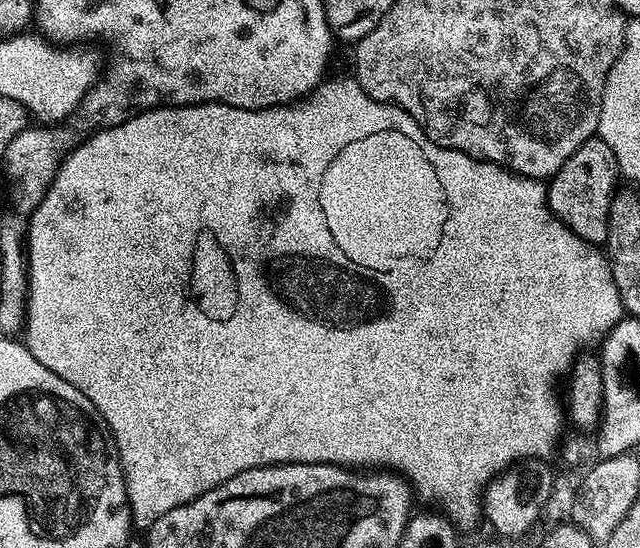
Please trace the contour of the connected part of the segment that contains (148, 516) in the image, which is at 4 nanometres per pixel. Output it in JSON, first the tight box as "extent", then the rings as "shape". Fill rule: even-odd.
{"extent":[23,78,623,530],"shape":[[[349,78],[349,80],[333,80],[333,81],[331,81],[331,80],[332,80],[332,79],[330,79],[330,80],[329,80],[329,81],[328,81],[328,82],[325,82],[325,83],[322,83],[322,84],[321,84],[321,85],[320,85],[320,87],[318,87],[318,88],[317,88],[317,89],[316,89],[316,91],[314,91],[314,92],[313,92],[313,93],[312,93],[312,95],[310,95],[310,96],[309,96],[309,97],[308,97],[308,98],[305,98],[305,99],[302,99],[302,100],[301,100],[301,101],[300,101],[300,102],[294,102],[294,103],[291,103],[291,104],[279,104],[279,105],[277,105],[277,107],[276,107],[276,108],[236,108],[236,107],[235,107],[235,106],[231,106],[231,105],[230,105],[230,104],[215,104],[215,103],[212,103],[212,104],[187,104],[187,105],[184,105],[184,106],[166,106],[166,107],[164,107],[164,108],[150,108],[150,109],[149,109],[149,111],[147,111],[147,112],[138,112],[138,113],[137,113],[137,115],[136,115],[136,116],[130,116],[130,117],[129,117],[129,119],[128,119],[128,120],[126,120],[126,121],[125,121],[125,123],[124,123],[124,124],[116,124],[116,125],[115,125],[115,126],[111,126],[111,127],[110,127],[110,128],[102,128],[102,129],[100,129],[100,130],[97,130],[97,131],[94,131],[94,132],[93,132],[93,133],[92,133],[92,135],[90,135],[90,136],[89,136],[89,137],[88,137],[88,138],[86,138],[86,139],[84,139],[84,140],[82,140],[82,141],[80,141],[80,143],[78,143],[78,144],[77,144],[77,145],[76,145],[76,147],[74,147],[74,148],[73,148],[73,149],[72,149],[72,151],[70,151],[70,152],[69,152],[69,153],[68,153],[68,155],[66,155],[66,156],[65,156],[65,157],[64,157],[64,159],[62,159],[62,160],[61,160],[61,161],[60,161],[60,167],[59,167],[59,168],[58,168],[58,169],[57,169],[57,172],[56,172],[56,173],[54,173],[54,175],[53,175],[53,180],[52,180],[52,181],[51,181],[51,182],[50,182],[50,183],[49,183],[49,188],[48,188],[48,189],[46,189],[46,191],[45,191],[45,197],[43,197],[43,199],[42,199],[42,200],[41,200],[41,201],[40,201],[40,202],[39,202],[39,204],[38,204],[38,206],[37,206],[37,208],[35,208],[35,209],[33,209],[33,212],[32,212],[32,213],[30,213],[30,215],[29,215],[29,216],[28,216],[28,217],[27,217],[27,299],[26,299],[26,301],[25,301],[25,322],[24,322],[24,325],[23,325],[23,343],[24,343],[24,345],[25,345],[25,347],[26,347],[26,348],[29,348],[29,349],[30,349],[30,350],[31,350],[31,354],[35,354],[35,358],[39,358],[39,362],[43,362],[43,366],[47,366],[47,367],[48,367],[48,368],[49,368],[49,369],[50,369],[50,370],[51,370],[51,374],[59,374],[59,378],[63,378],[63,382],[71,382],[71,386],[75,386],[75,390],[79,390],[79,394],[83,394],[83,398],[87,398],[87,402],[91,402],[91,406],[95,406],[95,410],[96,410],[96,411],[97,411],[97,413],[99,413],[99,415],[100,415],[100,416],[101,416],[101,417],[102,417],[102,418],[103,418],[103,422],[104,422],[104,423],[105,423],[105,424],[106,424],[106,426],[108,426],[108,427],[109,427],[109,432],[110,432],[110,434],[111,434],[111,435],[112,435],[112,436],[113,436],[113,441],[114,441],[114,442],[115,442],[115,446],[116,446],[116,447],[117,447],[117,453],[118,453],[118,454],[119,454],[119,458],[120,458],[120,459],[121,459],[121,469],[122,469],[122,470],[123,470],[123,478],[124,478],[124,479],[125,479],[125,489],[126,489],[126,490],[127,490],[127,498],[128,498],[128,499],[129,499],[129,513],[130,513],[130,514],[131,514],[131,518],[132,518],[132,519],[133,519],[133,528],[134,528],[134,529],[137,529],[137,530],[139,530],[139,528],[141,528],[141,530],[147,530],[147,529],[149,529],[149,528],[150,528],[150,527],[151,527],[151,526],[152,526],[152,524],[154,524],[154,523],[155,523],[155,522],[159,522],[159,518],[163,518],[163,514],[167,514],[167,510],[175,510],[175,509],[176,509],[176,508],[178,508],[178,507],[179,507],[179,506],[183,506],[183,505],[184,505],[184,504],[189,504],[189,503],[190,503],[190,502],[191,502],[191,501],[192,501],[192,500],[194,500],[194,499],[195,499],[195,498],[199,498],[199,497],[200,497],[200,496],[202,496],[202,495],[203,495],[203,494],[207,494],[207,490],[215,490],[215,486],[219,486],[219,485],[220,485],[220,484],[222,484],[222,483],[223,483],[223,482],[227,482],[227,481],[228,481],[228,480],[230,480],[230,479],[231,479],[231,478],[235,478],[235,474],[239,474],[239,473],[240,473],[240,472],[246,472],[246,471],[247,471],[247,470],[251,470],[251,469],[252,469],[252,468],[266,468],[266,467],[267,467],[267,465],[268,465],[268,464],[339,464],[339,465],[341,465],[341,467],[342,467],[342,468],[351,468],[351,469],[354,469],[354,470],[392,470],[392,471],[394,471],[394,472],[396,472],[396,473],[398,473],[398,474],[400,474],[400,475],[402,475],[402,476],[404,476],[404,477],[405,477],[405,479],[406,479],[406,480],[408,480],[408,481],[409,481],[409,487],[410,487],[410,489],[412,489],[412,491],[413,491],[413,492],[414,492],[414,493],[415,493],[415,496],[416,496],[416,499],[417,499],[417,500],[418,500],[418,501],[420,501],[420,500],[422,500],[422,502],[423,502],[423,503],[425,503],[425,504],[434,504],[434,506],[435,506],[435,507],[437,507],[437,508],[434,508],[434,509],[437,509],[437,510],[440,510],[440,511],[441,511],[441,512],[442,512],[442,513],[443,513],[443,515],[444,515],[444,517],[445,517],[445,519],[446,519],[446,520],[448,520],[448,521],[449,521],[449,523],[450,523],[450,524],[452,524],[452,525],[453,525],[453,527],[454,527],[454,529],[457,529],[457,530],[462,530],[462,529],[461,529],[461,528],[473,528],[473,527],[475,527],[475,526],[476,526],[476,524],[477,524],[477,519],[479,519],[479,520],[481,520],[481,519],[482,519],[482,516],[483,516],[483,513],[482,513],[482,493],[483,493],[483,491],[484,491],[484,490],[485,490],[485,488],[486,488],[486,487],[487,487],[487,485],[488,485],[488,484],[489,484],[489,481],[491,481],[491,480],[493,480],[493,479],[495,479],[495,478],[496,478],[496,476],[497,476],[497,475],[499,475],[499,474],[500,474],[500,472],[502,472],[502,471],[504,471],[504,470],[505,470],[505,469],[507,469],[507,468],[510,468],[510,467],[512,467],[512,466],[513,466],[513,465],[515,465],[515,464],[517,464],[517,462],[518,462],[518,461],[520,461],[520,460],[528,460],[528,459],[530,459],[530,458],[545,458],[545,457],[548,457],[548,456],[547,456],[547,454],[548,454],[548,452],[549,452],[549,451],[551,451],[551,450],[552,450],[552,448],[553,448],[553,447],[554,447],[554,448],[553,448],[553,451],[554,451],[554,449],[556,449],[556,448],[557,448],[557,447],[558,447],[558,444],[559,444],[559,441],[560,441],[560,440],[561,440],[561,439],[562,439],[562,436],[561,436],[561,420],[562,420],[562,424],[563,424],[563,404],[562,404],[562,401],[561,401],[561,404],[560,404],[560,402],[559,402],[559,401],[557,401],[557,396],[556,396],[556,394],[555,394],[555,393],[553,393],[553,383],[555,383],[555,382],[556,382],[556,380],[557,380],[557,376],[561,376],[561,377],[564,377],[564,376],[565,376],[565,375],[566,375],[566,373],[568,373],[568,371],[569,371],[569,369],[570,369],[570,368],[572,368],[572,366],[573,366],[573,361],[574,361],[574,360],[576,360],[576,359],[577,359],[577,357],[578,357],[578,356],[580,356],[580,355],[581,355],[581,353],[582,353],[582,351],[583,351],[583,350],[589,350],[589,349],[592,349],[592,348],[593,348],[593,347],[594,347],[594,346],[597,346],[597,345],[600,345],[600,343],[601,343],[601,341],[602,341],[602,340],[604,340],[604,338],[605,338],[605,335],[607,335],[607,334],[608,334],[608,333],[609,333],[609,332],[610,332],[610,330],[611,330],[611,329],[613,329],[613,328],[614,328],[614,327],[615,327],[615,326],[616,326],[616,324],[618,324],[618,323],[619,323],[619,321],[620,321],[620,320],[621,320],[621,319],[623,319],[623,309],[622,309],[622,306],[621,306],[621,299],[620,299],[620,298],[619,298],[619,290],[618,290],[618,289],[617,289],[617,287],[616,287],[616,286],[615,286],[615,282],[614,282],[614,281],[613,281],[613,275],[612,275],[612,274],[611,274],[611,270],[610,270],[610,269],[609,269],[609,262],[608,262],[608,259],[607,259],[607,256],[606,256],[606,253],[605,253],[605,252],[604,252],[604,251],[602,251],[602,249],[601,249],[601,248],[600,248],[600,247],[597,247],[597,246],[594,246],[594,245],[591,245],[591,244],[588,244],[588,243],[587,243],[587,242],[586,242],[586,240],[581,240],[581,239],[579,239],[579,237],[577,237],[577,236],[576,236],[576,235],[575,235],[575,233],[574,233],[574,232],[573,232],[573,231],[571,231],[571,230],[570,230],[570,228],[569,228],[569,227],[567,227],[567,226],[566,226],[566,224],[564,224],[564,223],[562,223],[562,221],[561,221],[561,220],[559,220],[559,219],[557,219],[557,217],[556,217],[556,216],[554,216],[554,215],[553,215],[553,212],[552,212],[552,211],[551,211],[551,209],[549,209],[549,193],[548,193],[548,191],[547,191],[547,188],[546,188],[546,185],[545,185],[545,184],[544,184],[544,183],[542,183],[542,181],[539,181],[539,180],[533,180],[533,179],[532,179],[532,178],[531,178],[531,177],[529,177],[529,176],[519,176],[519,175],[517,175],[517,173],[515,173],[515,172],[510,172],[510,171],[509,171],[509,170],[508,170],[508,169],[506,169],[506,168],[500,168],[500,167],[499,167],[499,165],[497,165],[497,164],[489,164],[489,163],[487,163],[487,161],[486,161],[486,160],[477,160],[477,159],[475,159],[475,158],[474,158],[474,157],[473,157],[473,156],[468,156],[468,155],[467,155],[467,154],[463,154],[463,153],[462,153],[462,152],[460,152],[460,151],[459,151],[459,150],[451,150],[451,149],[450,149],[450,148],[444,148],[444,147],[443,147],[443,146],[439,146],[439,145],[438,145],[438,144],[436,144],[436,143],[435,143],[435,142],[431,142],[431,138],[427,138],[427,134],[426,134],[426,133],[425,133],[425,132],[424,132],[424,131],[423,131],[423,129],[422,129],[422,128],[420,128],[420,126],[418,126],[418,125],[417,125],[417,123],[415,123],[415,121],[413,121],[413,118],[412,118],[412,116],[409,116],[409,115],[408,115],[408,114],[407,114],[407,113],[406,113],[406,112],[405,112],[405,111],[403,111],[403,110],[402,110],[402,108],[396,108],[396,106],[394,106],[394,105],[393,105],[393,104],[384,104],[384,103],[383,103],[383,102],[379,102],[379,101],[378,101],[378,100],[376,100],[376,99],[375,99],[375,98],[371,98],[371,97],[370,97],[370,96],[369,96],[369,95],[368,95],[368,94],[366,94],[366,93],[365,93],[365,91],[364,91],[364,90],[362,90],[362,88],[361,88],[361,87],[360,87],[360,86],[358,86],[358,85],[357,85],[357,81],[356,81],[356,79],[353,79],[353,78]]]}

